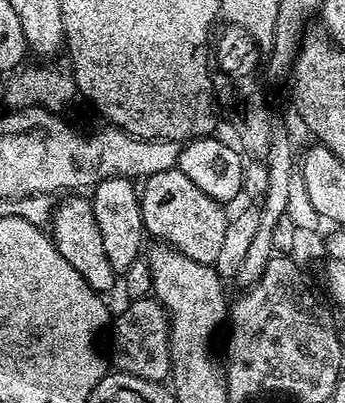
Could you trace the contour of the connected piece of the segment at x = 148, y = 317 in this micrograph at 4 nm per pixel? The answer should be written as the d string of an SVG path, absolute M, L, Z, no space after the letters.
M153 296L130 301L127 306L119 317L117 314L113 318L109 360L112 365L114 360L113 368L117 372L165 382L170 376L170 318L166 316L166 308Z

